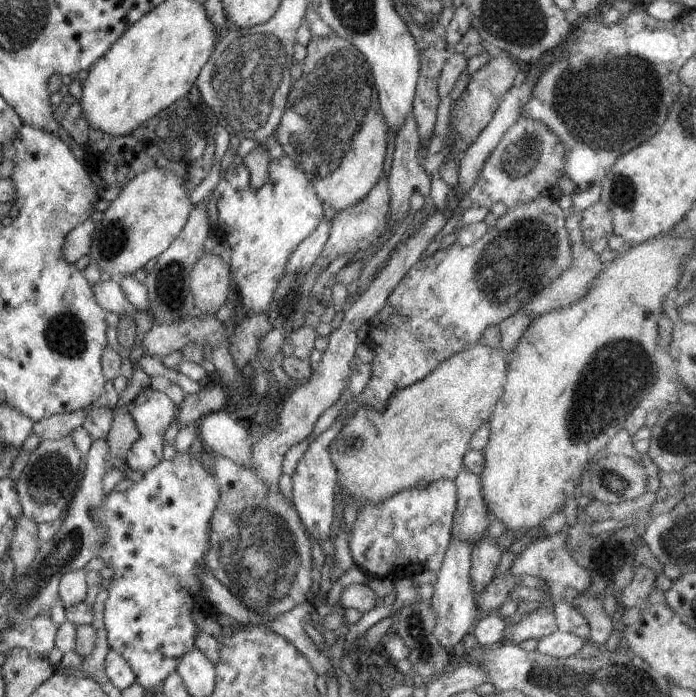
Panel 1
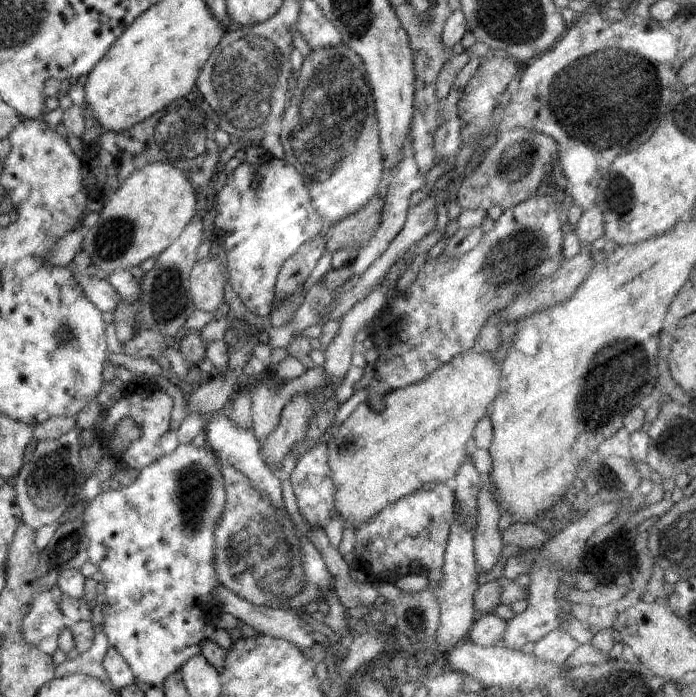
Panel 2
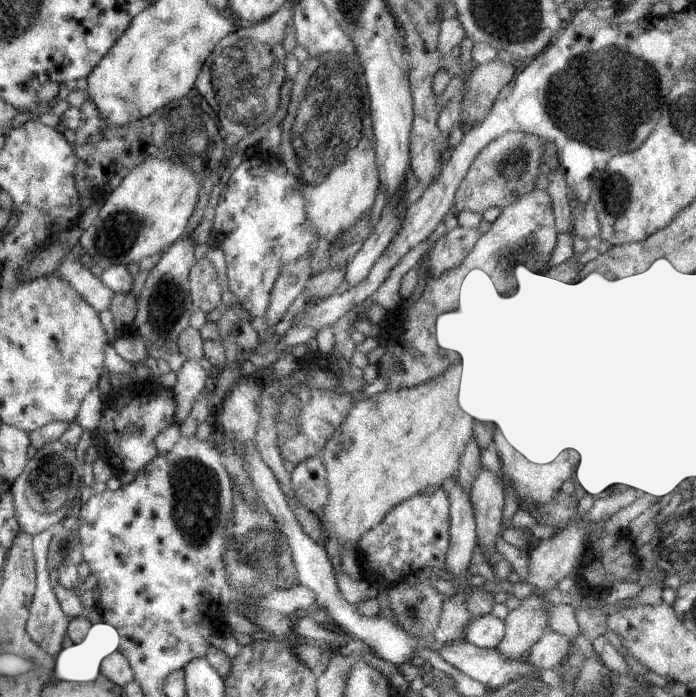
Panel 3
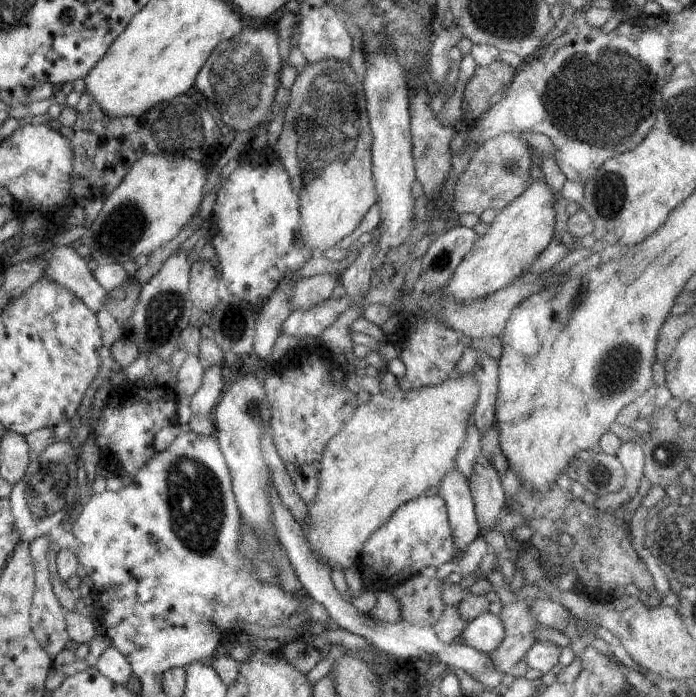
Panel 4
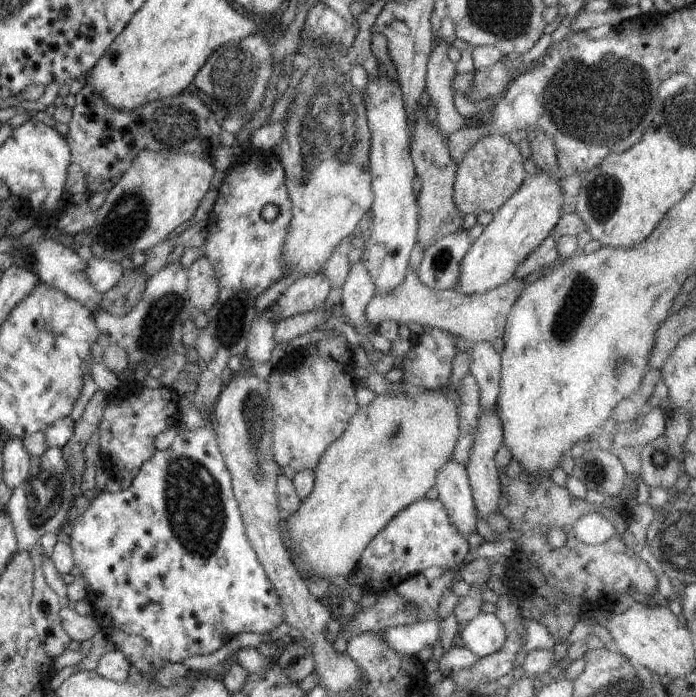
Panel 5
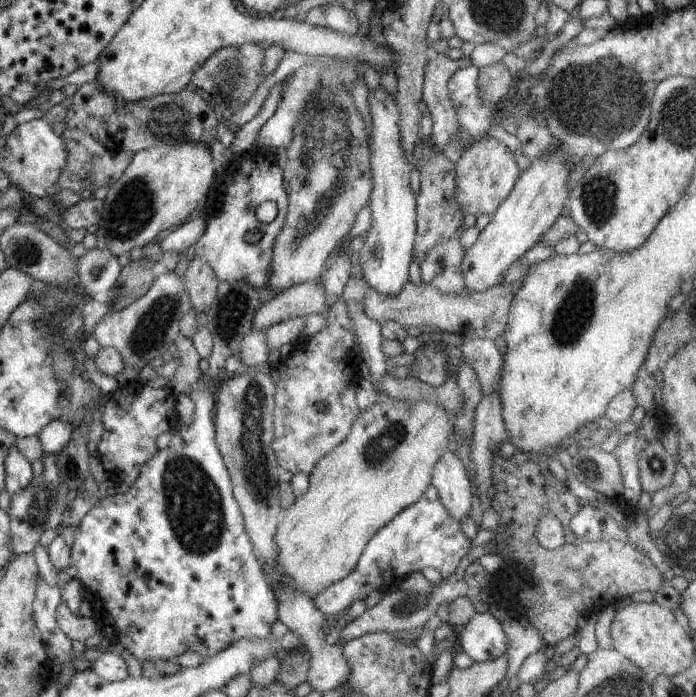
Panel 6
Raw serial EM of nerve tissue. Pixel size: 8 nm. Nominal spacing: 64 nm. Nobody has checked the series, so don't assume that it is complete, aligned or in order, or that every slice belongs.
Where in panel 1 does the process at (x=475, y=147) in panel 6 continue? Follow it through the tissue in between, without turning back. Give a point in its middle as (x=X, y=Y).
(x=529, y=158)

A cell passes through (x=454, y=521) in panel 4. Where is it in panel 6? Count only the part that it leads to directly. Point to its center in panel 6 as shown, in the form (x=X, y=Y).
(x=454, y=492)

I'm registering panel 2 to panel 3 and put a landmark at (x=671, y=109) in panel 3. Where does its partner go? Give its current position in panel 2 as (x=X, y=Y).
(x=671, y=109)

